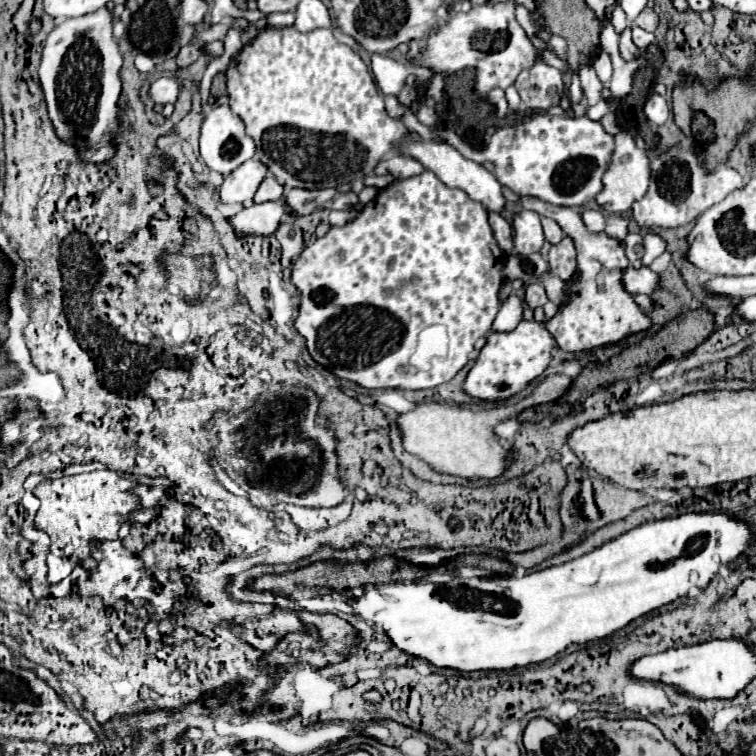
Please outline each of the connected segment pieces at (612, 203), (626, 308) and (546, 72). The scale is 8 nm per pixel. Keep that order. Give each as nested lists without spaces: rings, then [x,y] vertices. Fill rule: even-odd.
[[[621,130],[615,136],[615,142],[617,142],[617,148],[615,148],[613,162],[603,178],[605,188],[601,194],[597,194],[595,200],[599,206],[603,206],[603,210],[619,214],[619,212],[627,212],[635,200],[641,200],[647,194],[649,180],[651,180],[651,158],[643,148],[635,146],[635,138],[627,130]]]
[[[521,198],[521,206],[541,216],[553,218],[563,228],[565,236],[571,236],[571,240],[575,242],[579,276],[569,282],[569,304],[565,304],[559,314],[545,324],[545,328],[553,334],[563,350],[579,352],[613,344],[633,332],[647,330],[651,326],[651,320],[639,310],[639,306],[633,302],[633,296],[621,286],[621,274],[629,266],[625,244],[621,240],[611,238],[605,232],[589,232],[581,218],[581,212],[575,208],[553,206],[535,198]]]
[[[541,60],[517,76],[515,88],[523,104],[531,110],[549,110],[551,106],[559,106],[561,96],[565,94],[561,72]]]

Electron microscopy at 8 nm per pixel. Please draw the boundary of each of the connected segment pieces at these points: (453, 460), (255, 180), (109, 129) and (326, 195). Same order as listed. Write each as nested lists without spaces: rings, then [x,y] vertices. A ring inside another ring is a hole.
[[[561,374],[545,376],[533,392],[513,406],[495,406],[495,408],[479,408],[479,406],[465,406],[455,402],[419,402],[415,410],[397,416],[397,428],[401,432],[403,448],[427,464],[431,464],[437,472],[447,472],[455,476],[463,476],[469,480],[479,478],[497,478],[505,470],[505,462],[509,450],[499,444],[499,438],[493,434],[493,426],[497,422],[505,422],[515,418],[521,410],[539,406],[543,402],[557,400],[571,384],[571,378]]]
[[[257,158],[247,160],[247,164],[241,164],[235,172],[225,176],[219,188],[221,204],[224,207],[227,206],[230,214],[241,211],[245,202],[248,206],[253,205],[253,196],[267,174],[269,174],[269,168],[261,160]]]
[[[107,8],[61,22],[45,40],[39,80],[47,112],[59,140],[71,144],[83,164],[105,164],[119,150],[117,138],[123,126],[119,106],[123,92],[121,66],[123,56],[117,48]]]
[[[293,188],[285,192],[285,202],[289,204],[293,214],[311,214],[319,210],[325,202],[329,202],[335,196],[335,188],[323,188],[323,190],[303,190]]]

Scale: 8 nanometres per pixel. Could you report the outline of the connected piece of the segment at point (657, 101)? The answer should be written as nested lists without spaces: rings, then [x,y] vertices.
[[[659,94],[649,96],[649,100],[645,102],[645,116],[653,126],[663,126],[669,118],[669,106],[665,98]]]

